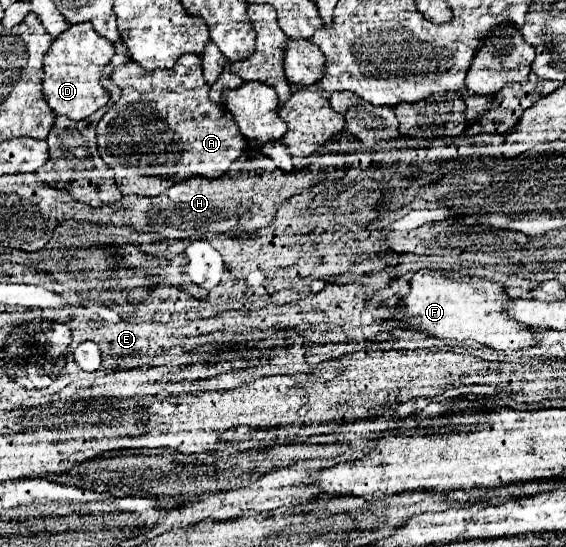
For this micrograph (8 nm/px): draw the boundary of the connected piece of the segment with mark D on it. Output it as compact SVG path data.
M90 23L70 25L60 37L56 37L50 49L44 55L44 99L50 109L68 119L80 121L90 117L94 111L104 107L110 99L110 93L100 85L102 71L114 55L114 45L100 37Z

